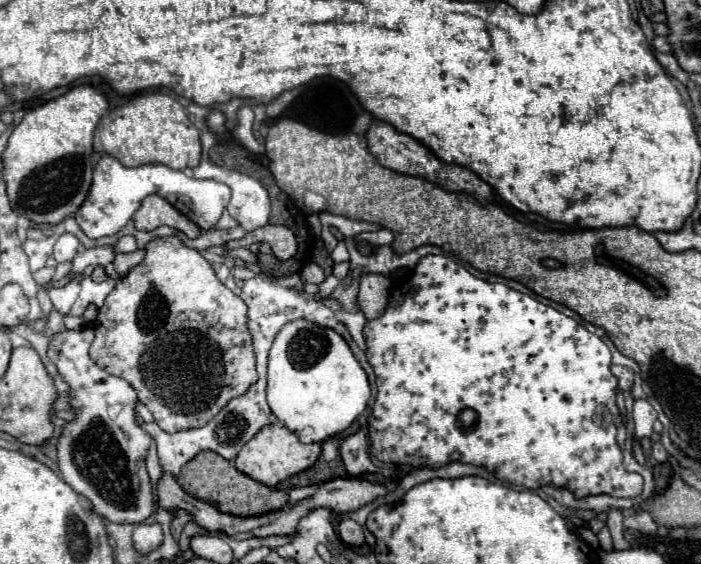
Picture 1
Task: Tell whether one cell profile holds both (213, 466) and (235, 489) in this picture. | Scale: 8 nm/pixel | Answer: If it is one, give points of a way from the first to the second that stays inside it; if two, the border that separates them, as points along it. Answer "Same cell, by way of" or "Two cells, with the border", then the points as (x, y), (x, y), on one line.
Same cell, by way of (223, 483)

